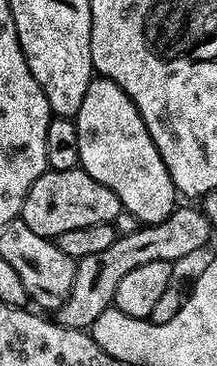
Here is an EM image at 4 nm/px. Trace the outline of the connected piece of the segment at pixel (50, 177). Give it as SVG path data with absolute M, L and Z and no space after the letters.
M65 169L64 171L44 171L29 189L23 202L21 217L29 229L38 235L54 237L66 233L68 229L82 229L85 225L114 223L121 208L119 199L101 181L89 177L82 169Z

